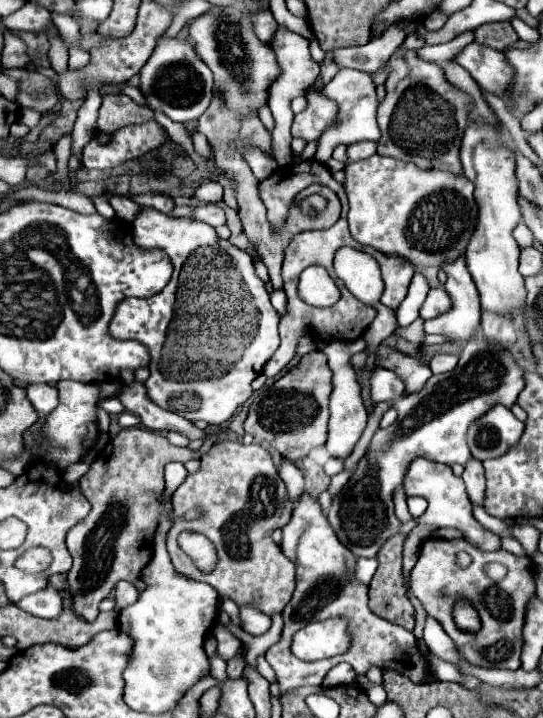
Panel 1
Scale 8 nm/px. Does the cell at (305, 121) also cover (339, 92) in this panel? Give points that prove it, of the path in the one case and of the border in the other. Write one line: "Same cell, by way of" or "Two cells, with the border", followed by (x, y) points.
Two cells, with the border (318, 86), (319, 91), (326, 98), (336, 102), (338, 107), (335, 125), (331, 125), (318, 140)

